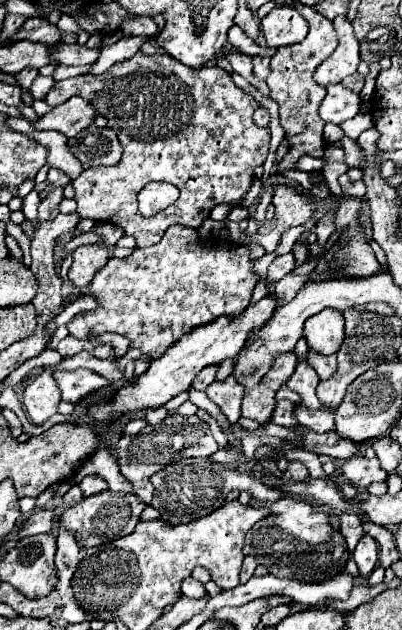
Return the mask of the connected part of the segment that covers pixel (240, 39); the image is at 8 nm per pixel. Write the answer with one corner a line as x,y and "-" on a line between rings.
232,26
227,36
228,46
237,48
238,50
250,55
250,56
263,56
271,58
277,48
261,47
255,43
252,38
248,38
248,34
240,28
240,26

